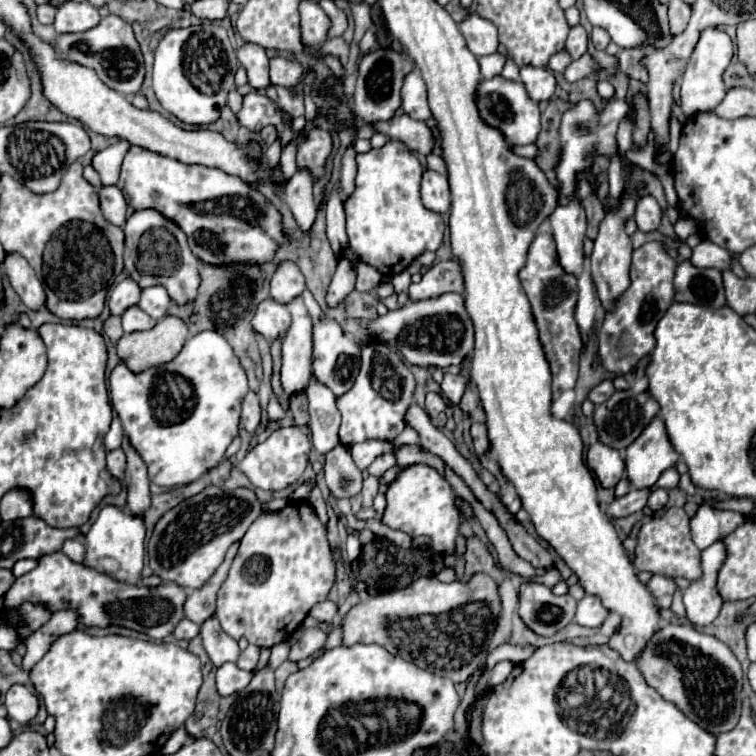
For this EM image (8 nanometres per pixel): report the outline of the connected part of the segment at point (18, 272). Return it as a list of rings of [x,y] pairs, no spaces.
[[[6,253],[2,267],[4,267],[4,273],[8,277],[8,283],[20,295],[20,299],[26,307],[38,309],[44,305],[42,283],[38,281],[34,269],[28,265],[28,261],[22,255]]]

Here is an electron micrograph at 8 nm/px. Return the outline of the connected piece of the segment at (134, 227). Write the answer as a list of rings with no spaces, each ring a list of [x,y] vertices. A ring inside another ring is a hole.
[[[154,209],[134,211],[126,221],[124,231],[126,231],[124,267],[130,273],[130,277],[138,283],[138,287],[146,289],[152,285],[162,285],[166,287],[170,299],[176,305],[194,303],[194,295],[198,295],[198,283],[200,283],[200,271],[198,271],[200,261],[190,251],[184,231]]]

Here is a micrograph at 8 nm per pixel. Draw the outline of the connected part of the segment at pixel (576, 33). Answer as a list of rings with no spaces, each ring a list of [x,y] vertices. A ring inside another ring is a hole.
[[[576,25],[570,29],[570,35],[566,39],[566,51],[570,53],[572,59],[580,59],[586,53],[586,45],[588,45],[588,35],[586,29],[582,25]]]

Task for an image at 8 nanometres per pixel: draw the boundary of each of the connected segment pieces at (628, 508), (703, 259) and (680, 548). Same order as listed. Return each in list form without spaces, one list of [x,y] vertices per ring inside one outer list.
[[[632,489],[628,495],[614,499],[614,503],[608,507],[610,517],[626,517],[636,511],[640,511],[650,497],[650,489]]]
[[[704,239],[698,247],[692,249],[692,265],[698,269],[730,269],[732,267],[732,259],[736,255],[732,251],[726,251],[724,247],[718,247],[714,243],[710,243],[708,239]]]
[[[670,507],[664,511],[664,515],[654,517],[640,527],[638,545],[634,551],[634,567],[638,573],[650,571],[654,575],[664,575],[672,579],[684,577],[688,581],[694,581],[702,577],[700,549],[690,537],[690,517],[684,513],[682,507]]]

